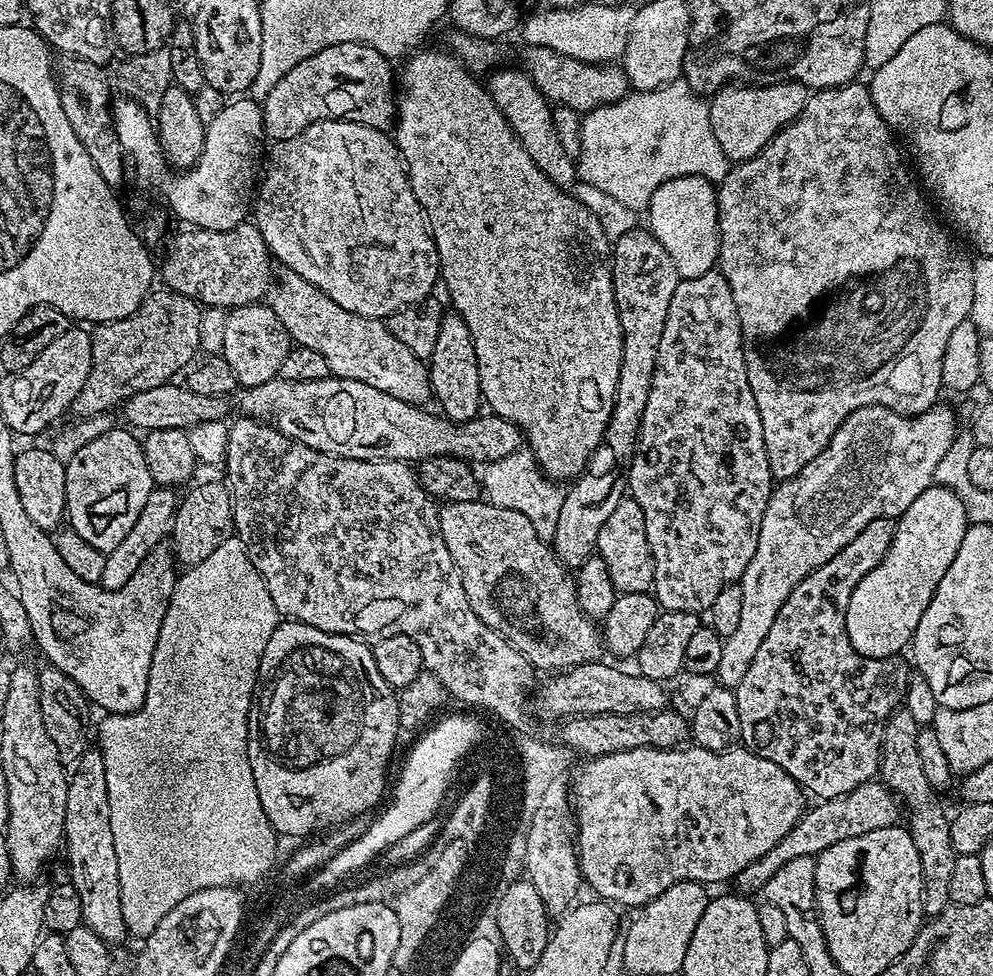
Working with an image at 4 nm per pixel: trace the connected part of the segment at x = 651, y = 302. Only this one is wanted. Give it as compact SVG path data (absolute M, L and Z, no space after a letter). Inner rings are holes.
M638 226L630 230L630 234L622 234L622 238L612 244L612 285L618 318L622 322L622 370L618 376L614 410L604 434L626 438L626 434L640 430L642 426L642 414L646 414L646 401L650 399L650 382L654 382L658 342L662 342L662 326L666 326L666 310L670 310L670 298L674 298L674 290L680 281L680 275L674 270L674 262L670 262L670 254L666 254L666 246L662 246L662 242L658 242L658 238L654 238L647 227Z

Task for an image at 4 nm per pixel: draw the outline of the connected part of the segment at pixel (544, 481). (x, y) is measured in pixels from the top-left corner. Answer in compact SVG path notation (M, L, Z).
M521 450L506 458L498 458L498 462L483 465L482 472L485 492L483 495L488 503L518 510L518 514L526 514L526 518L530 518L530 526L534 526L534 531L538 533L538 538L549 542L554 538L565 489L541 472L531 451Z

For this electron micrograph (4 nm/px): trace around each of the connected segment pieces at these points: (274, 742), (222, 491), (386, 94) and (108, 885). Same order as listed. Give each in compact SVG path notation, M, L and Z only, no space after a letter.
M285 619L285 620L284 620L284 621L283 621L283 622L280 622L280 623L277 623L277 626L276 626L276 629L275 629L275 630L274 630L274 634L270 634L270 642L266 642L266 650L265 650L265 651L264 651L264 653L263 653L263 654L262 654L262 662L261 662L261 663L260 663L260 665L259 665L259 666L258 666L258 678L257 678L257 679L256 679L256 694L255 694L255 696L253 696L253 698L252 698L252 709L251 709L251 710L250 710L250 714L249 714L249 715L248 715L248 757L249 757L249 758L250 758L250 770L251 770L251 771L252 771L252 773L253 773L253 774L254 774L254 786L258 786L258 802L262 802L262 810L266 810L266 818L267 818L267 819L268 819L268 821L269 821L269 822L270 822L270 826L271 826L271 827L272 827L272 829L274 829L274 830L275 830L275 831L276 831L276 833L278 833L278 834L279 834L279 835L280 835L280 836L281 836L281 837L284 837L284 836L306 836L306 837L304 837L304 838L308 838L308 837L311 837L311 836L312 836L312 835L313 835L313 834L316 834L316 833L312 833L312 834L311 834L311 832L316 832L316 831L318 831L318 830L319 830L319 828L322 828L322 829L321 829L321 830L324 830L324 829L327 829L327 828L328 828L328 827L329 827L329 826L335 826L335 825L337 825L337 824L340 824L340 823L342 823L342 822L343 822L343 821L349 821L349 820L351 820L351 819L352 819L352 818L353 818L353 817L356 817L356 816L358 816L358 815L362 815L362 814L364 814L364 813L371 813L371 812L372 812L372 811L373 811L373 809L374 809L374 808L372 808L372 807L374 807L374 806L375 806L375 804L376 804L376 803L378 803L378 802L379 802L379 800L380 800L380 799L382 799L382 798L383 798L383 796L384 796L384 798L383 798L383 800L384 800L384 799L385 799L385 796L386 796L386 790L385 790L385 794L384 794L384 779L386 779L386 778L387 778L387 776L388 776L388 763L390 763L390 762L391 762L391 760L392 760L392 751L394 751L394 750L395 750L395 748L396 748L396 735L398 735L398 734L399 734L399 735L401 735L401 732L402 732L402 729L401 729L401 726L400 726L400 723L399 723L399 722L398 722L398 702L397 702L397 701L396 701L396 697L397 697L397 693L396 693L396 692L395 692L395 691L394 691L394 690L393 690L393 688L391 688L391 686L389 686L389 685L388 685L388 683L387 683L387 682L386 682L386 678L382 678L382 674L378 674L378 666L374 666L374 658L373 658L373 657L372 657L372 649L371 649L371 647L369 647L369 645L368 645L368 644L367 644L367 643L365 643L365 641L364 641L364 640L363 640L363 639L360 639L360 638L357 638L357 637L354 637L354 636L336 636L336 635L335 635L335 634L333 634L333 632L323 632L323 631L322 631L322 630L314 630L314 626L306 626L306 625L305 625L305 624L299 624L299 622L297 622L297 620L289 620L289 619Z
M204 482L196 485L177 503L170 529L170 546L179 565L192 567L208 558L234 533L232 497L228 493L227 485L222 482Z
M358 42L326 46L318 54L310 54L290 74L282 74L262 102L264 135L269 141L294 138L306 126L319 120L349 120L371 128L388 130L398 115L398 96L392 92L393 61Z
M98 750L83 752L74 762L68 779L66 790L66 814L62 841L62 856L68 859L67 879L78 890L78 898L82 902L82 924L98 934L110 946L117 946L130 933L122 918L122 894L118 882L118 853L114 851L114 834L110 830L110 798L106 794L106 762Z

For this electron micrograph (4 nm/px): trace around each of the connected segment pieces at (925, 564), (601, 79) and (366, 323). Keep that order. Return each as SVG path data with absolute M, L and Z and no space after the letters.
M943 486L930 487L922 494L918 494L918 498L914 498L914 502L910 502L910 506L906 506L906 510L896 520L896 533L894 542L890 542L890 550L886 550L882 562L878 562L878 566L874 570L870 570L870 574L866 574L866 578L862 578L862 582L858 582L858 586L854 586L854 594L850 594L850 606L846 606L846 634L850 638L850 646L854 646L854 650L858 650L858 654L879 660L887 656L899 657L903 653L900 651L903 648L905 651L911 645L912 635L918 630L918 622L922 622L922 614L926 614L926 606L930 606L930 598L934 598L934 594L938 590L938 582L942 582L946 570L950 570L950 562L954 562L954 554L958 554L958 546L962 546L962 538L970 526L968 512L964 509L960 498L962 496L959 491L953 491Z
M532 46L527 50L529 51L528 65L526 65L528 77L553 105L564 105L585 114L596 107L616 103L630 92L628 75L619 63L570 58L543 46Z
M293 272L281 273L270 296L270 307L299 347L318 350L318 354L326 358L331 375L366 382L366 386L374 386L382 390L382 394L394 394L394 398L402 398L407 404L424 406L427 400L433 399L429 365L407 346L402 346L402 342L390 334L383 319L342 310L342 306L318 290L318 286Z

